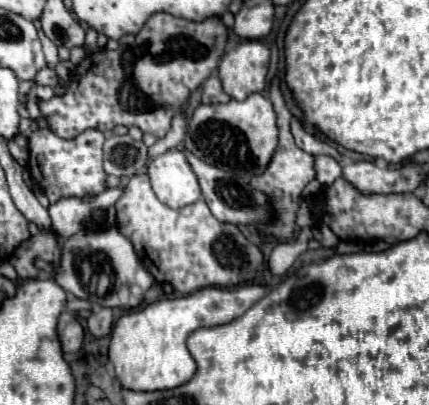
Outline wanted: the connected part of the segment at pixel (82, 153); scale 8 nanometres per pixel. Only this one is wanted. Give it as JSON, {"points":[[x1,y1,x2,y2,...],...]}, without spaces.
{"points":[[41,128,41,132,33,132,28,137,28,149,30,149,30,159,28,159,28,173,32,179,44,189,46,197,54,203,60,197,70,197,70,195,90,195,90,193,100,193,104,191,104,181,106,173,102,169,102,143,104,143,104,133,98,133,96,129,88,129,80,133,72,141,64,141,56,137,48,128]]}

